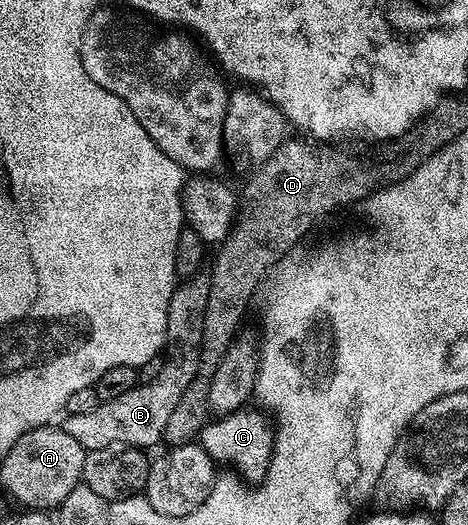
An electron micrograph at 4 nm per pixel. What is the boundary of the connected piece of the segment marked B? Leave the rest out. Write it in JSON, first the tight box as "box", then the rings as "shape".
{"box":[60,275,209,450],"shape":[[[199,275],[185,278],[175,284],[174,294],[170,297],[166,312],[166,340],[164,342],[164,360],[160,371],[152,381],[139,383],[132,391],[124,391],[120,399],[99,401],[92,411],[84,415],[69,415],[60,427],[84,450],[109,450],[118,447],[123,441],[126,447],[144,447],[163,440],[162,432],[168,427],[168,418],[180,395],[188,391],[188,383],[198,373],[200,351],[202,350],[202,332],[204,331],[204,307],[208,307],[209,276]]]}

